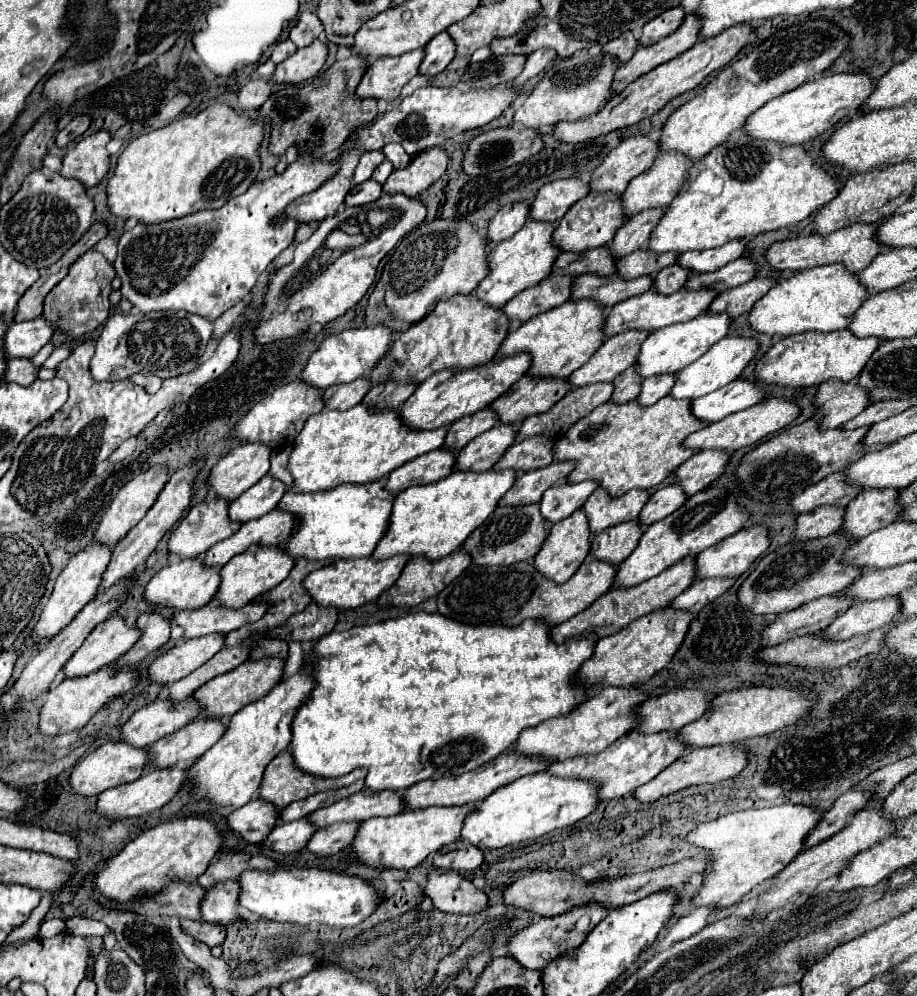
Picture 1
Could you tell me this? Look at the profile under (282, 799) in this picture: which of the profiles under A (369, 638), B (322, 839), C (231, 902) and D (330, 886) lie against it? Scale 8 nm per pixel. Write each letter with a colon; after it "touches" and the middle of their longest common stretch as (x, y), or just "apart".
A: touches (323, 777)
B: apart
C: apart
D: apart

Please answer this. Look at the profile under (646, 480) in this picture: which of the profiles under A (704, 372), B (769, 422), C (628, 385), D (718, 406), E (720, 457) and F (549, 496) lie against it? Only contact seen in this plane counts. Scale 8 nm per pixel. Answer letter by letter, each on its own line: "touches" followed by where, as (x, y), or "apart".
A: touches (678, 398)
B: touches (688, 435)
C: touches (620, 403)
D: touches (694, 415)
E: touches (683, 462)
F: touches (583, 481)

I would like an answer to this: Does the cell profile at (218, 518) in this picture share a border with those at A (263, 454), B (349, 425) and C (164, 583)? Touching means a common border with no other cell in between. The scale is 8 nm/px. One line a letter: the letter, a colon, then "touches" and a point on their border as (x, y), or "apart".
A: touches (220, 498)
B: apart
C: touches (191, 558)

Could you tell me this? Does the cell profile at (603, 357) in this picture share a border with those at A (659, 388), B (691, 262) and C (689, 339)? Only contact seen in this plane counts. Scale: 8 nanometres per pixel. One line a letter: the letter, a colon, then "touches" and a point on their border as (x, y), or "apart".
A: apart
B: apart
C: touches (639, 349)

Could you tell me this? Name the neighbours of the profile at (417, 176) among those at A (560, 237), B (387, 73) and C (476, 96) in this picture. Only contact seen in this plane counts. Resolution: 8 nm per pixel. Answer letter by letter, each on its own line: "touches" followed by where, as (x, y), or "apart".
A: apart
B: apart
C: touches (425, 150)

